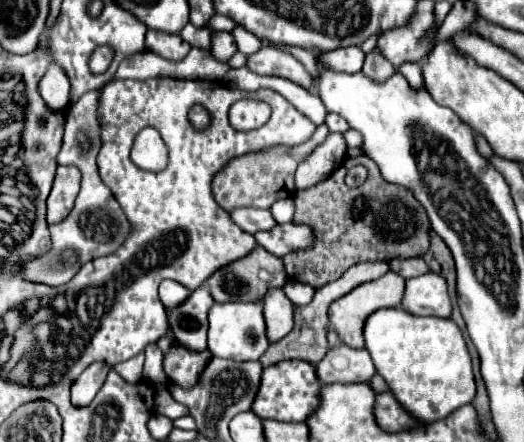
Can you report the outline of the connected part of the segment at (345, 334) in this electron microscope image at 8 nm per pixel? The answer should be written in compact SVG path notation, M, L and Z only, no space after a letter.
M387 272L385 276L381 276L373 282L365 282L361 286L353 288L349 294L335 300L329 306L329 322L335 328L335 332L339 334L339 340L343 344L351 346L351 348L363 348L365 346L365 342L363 342L363 322L365 322L365 318L375 310L395 308L401 302L403 290L405 290L405 280L397 274L393 274L393 272Z

